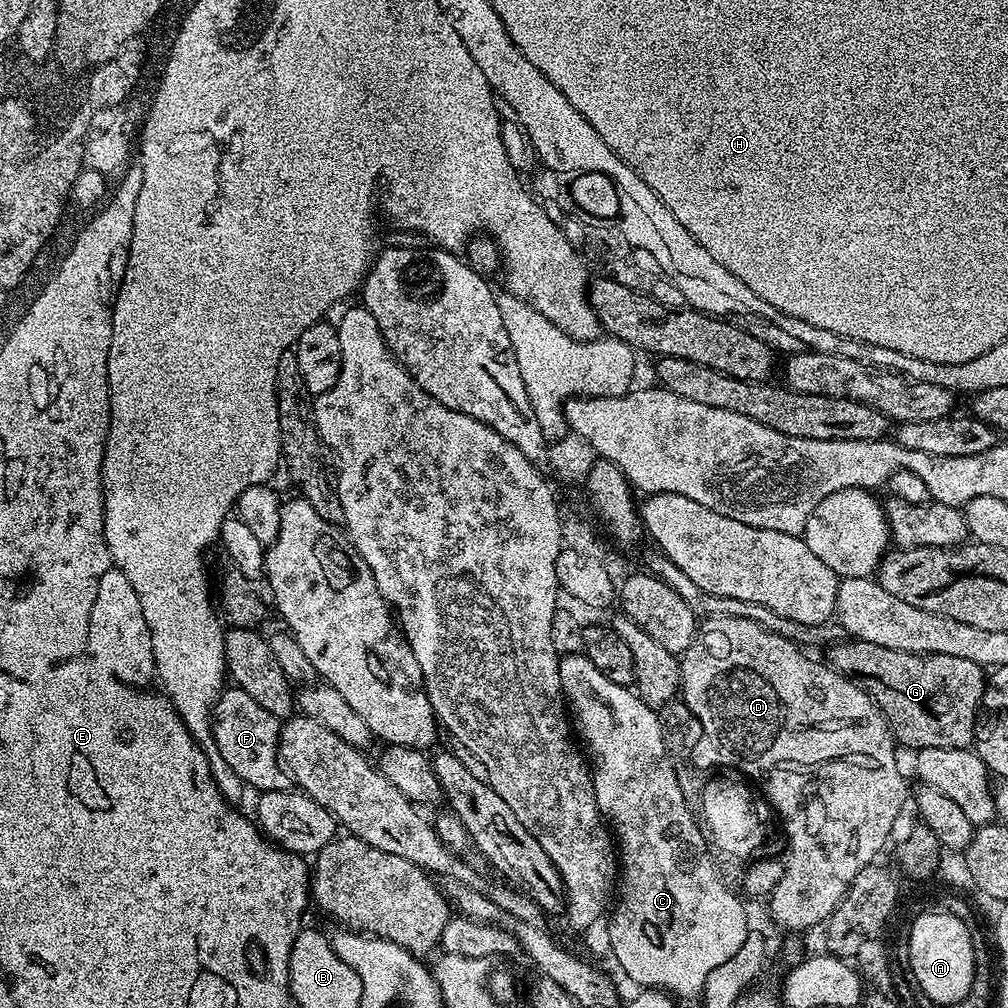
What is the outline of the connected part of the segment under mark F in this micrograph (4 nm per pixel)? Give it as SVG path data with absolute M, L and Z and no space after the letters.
M235 686L225 687L212 707L212 733L218 746L218 754L242 778L250 782L256 791L286 792L293 787L294 781L288 774L280 758L281 717L270 714L270 710L258 706L246 690Z

